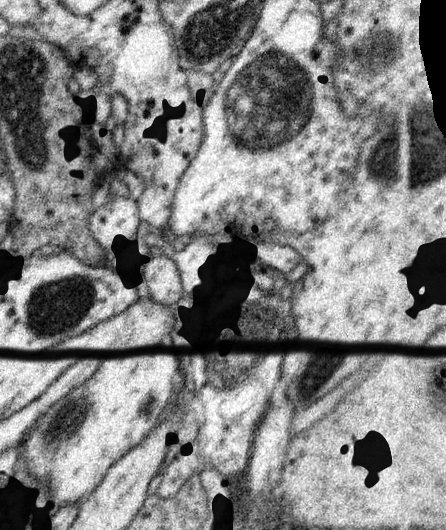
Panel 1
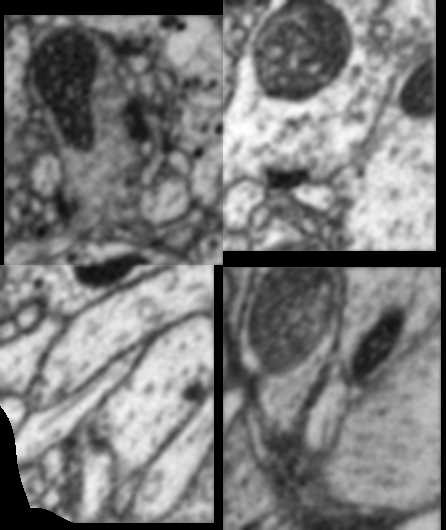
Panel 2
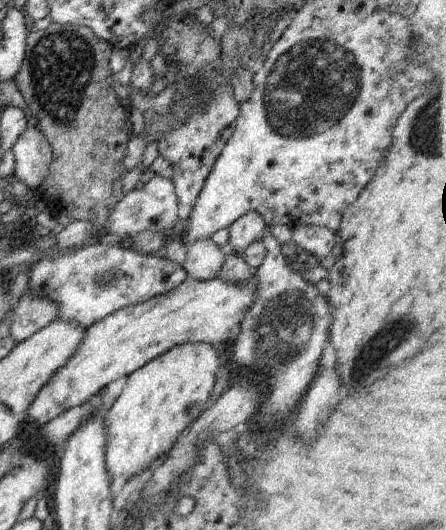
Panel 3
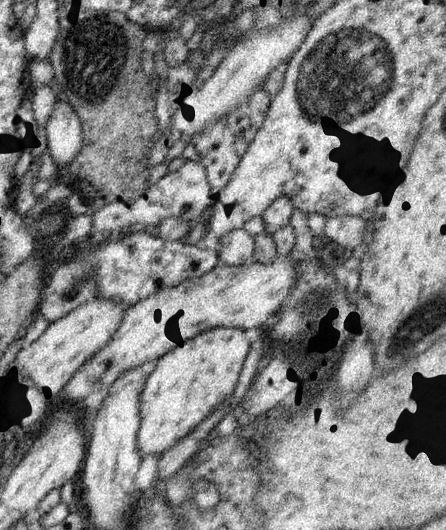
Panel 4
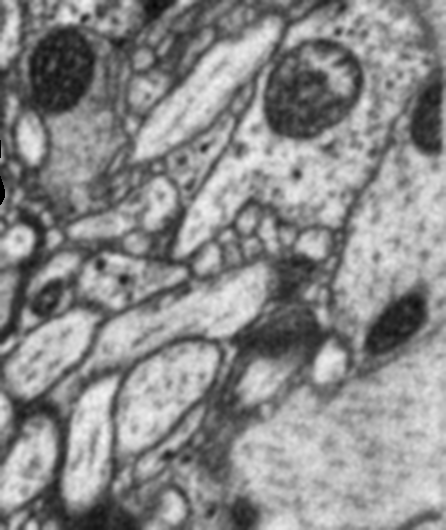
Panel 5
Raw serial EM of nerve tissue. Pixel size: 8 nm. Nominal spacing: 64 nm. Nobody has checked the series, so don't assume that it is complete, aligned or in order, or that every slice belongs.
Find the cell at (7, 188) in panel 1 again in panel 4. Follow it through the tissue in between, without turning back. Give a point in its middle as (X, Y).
(64, 136)

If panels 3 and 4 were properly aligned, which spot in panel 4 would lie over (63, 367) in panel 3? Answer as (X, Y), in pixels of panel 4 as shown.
(93, 352)

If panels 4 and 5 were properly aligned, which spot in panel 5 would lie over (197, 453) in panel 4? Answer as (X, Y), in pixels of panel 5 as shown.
(169, 466)

